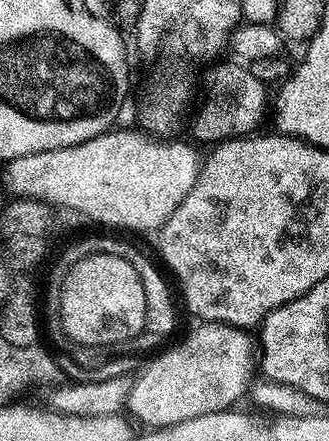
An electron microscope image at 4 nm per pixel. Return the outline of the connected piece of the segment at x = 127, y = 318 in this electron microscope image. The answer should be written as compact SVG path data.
M85 255L80 257L75 265L68 267L62 277L64 279L63 288L59 291L59 323L63 326L64 333L72 339L72 344L105 345L108 347L110 343L123 343L126 339L137 337L145 329L145 291L141 289L141 277L137 277L137 269L133 269L133 265L129 265L129 261L112 255Z

